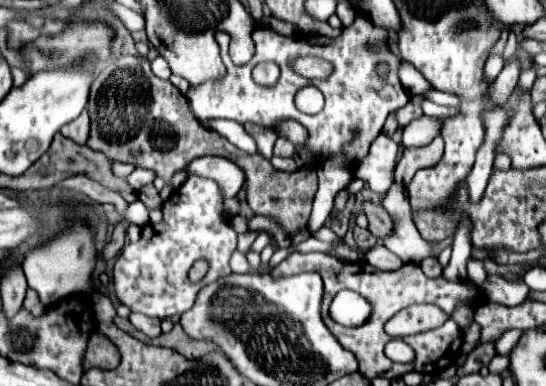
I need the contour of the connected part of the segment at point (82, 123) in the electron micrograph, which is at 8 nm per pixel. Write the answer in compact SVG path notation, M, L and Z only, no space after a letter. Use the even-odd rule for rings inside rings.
M82 111L82 115L74 121L70 121L66 127L62 127L62 135L66 135L68 139L74 139L76 143L86 143L88 139L88 131L90 131L90 119L88 119L88 111Z

